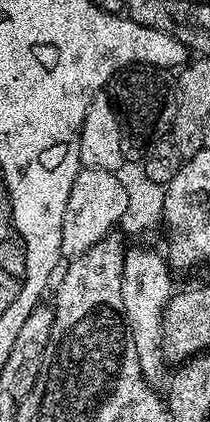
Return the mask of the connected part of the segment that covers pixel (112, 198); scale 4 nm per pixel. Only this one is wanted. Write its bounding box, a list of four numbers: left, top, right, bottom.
[60,167,128,259]

